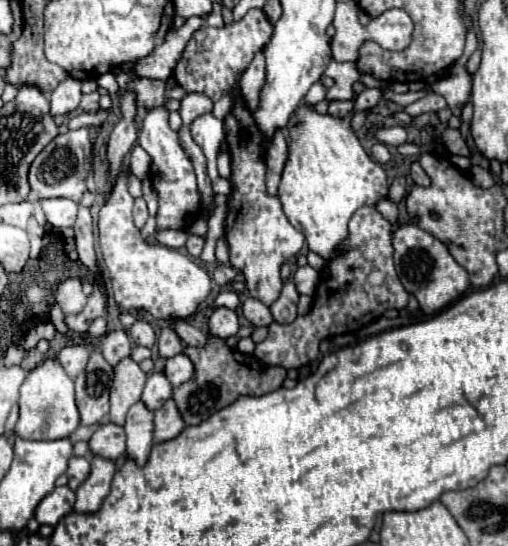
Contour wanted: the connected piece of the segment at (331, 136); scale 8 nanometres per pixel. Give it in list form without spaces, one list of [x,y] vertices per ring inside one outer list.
[[[301,104],[295,110],[295,120],[293,124],[287,126],[287,146],[289,154],[279,184],[279,198],[283,204],[283,212],[287,220],[305,234],[309,250],[323,256],[323,260],[329,260],[331,256],[335,256],[337,244],[347,236],[347,222],[353,216],[353,212],[365,204],[375,206],[375,202],[381,196],[387,196],[389,192],[387,174],[377,162],[373,162],[367,156],[367,152],[359,144],[355,130],[351,128],[349,116],[337,118],[331,114],[319,114],[315,106],[309,104]]]

